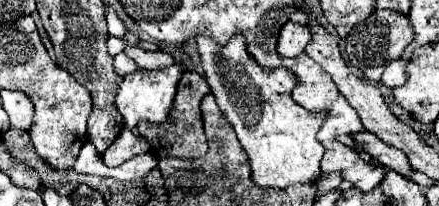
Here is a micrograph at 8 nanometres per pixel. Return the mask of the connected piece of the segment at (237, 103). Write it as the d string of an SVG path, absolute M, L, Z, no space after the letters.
M237 31L237 35L233 35L225 45L219 45L209 35L195 35L195 43L199 47L201 65L211 93L215 95L219 109L225 117L229 117L241 147L249 155L253 177L259 187L285 189L295 183L317 181L323 157L317 131L329 115L327 111L317 113L299 107L299 103L291 97L297 77L287 67L261 67L247 53L247 43L241 31Z

